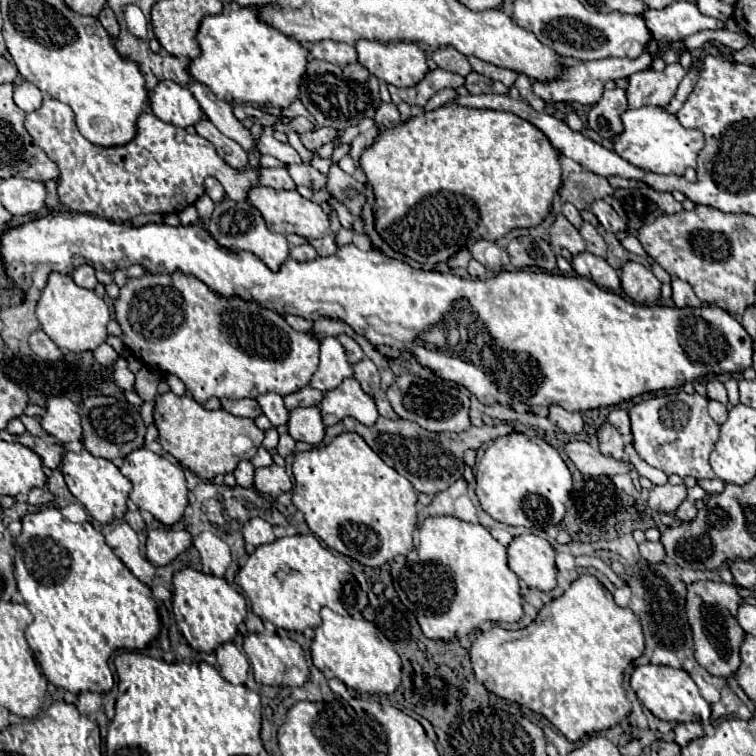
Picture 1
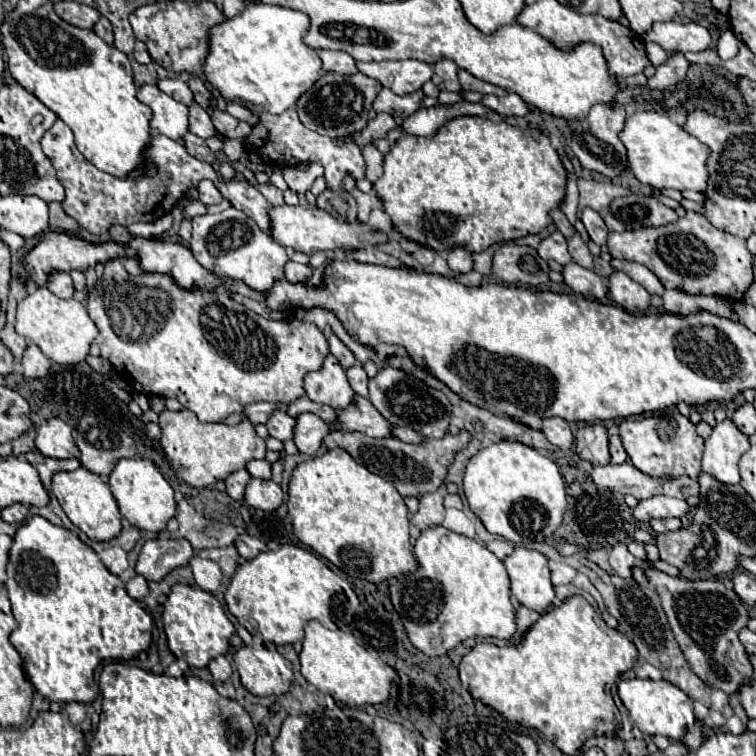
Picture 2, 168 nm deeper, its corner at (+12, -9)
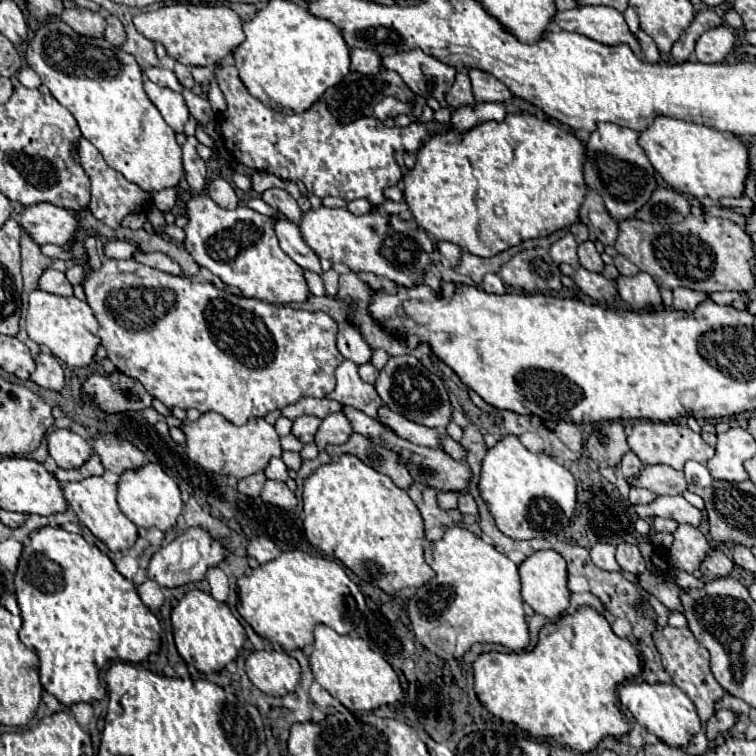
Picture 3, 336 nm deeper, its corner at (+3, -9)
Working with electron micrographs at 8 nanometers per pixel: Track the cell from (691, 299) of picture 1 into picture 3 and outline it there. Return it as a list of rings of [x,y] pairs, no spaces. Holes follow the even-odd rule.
[[[679,287],[673,291],[673,307],[681,309],[681,311],[695,311],[695,307],[705,299],[709,299],[709,295],[693,291],[693,289]]]

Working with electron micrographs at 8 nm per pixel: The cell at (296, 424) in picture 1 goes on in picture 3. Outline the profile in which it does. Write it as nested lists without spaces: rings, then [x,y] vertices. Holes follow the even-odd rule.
[[[331,413],[329,417],[323,419],[321,429],[317,431],[315,443],[317,443],[319,451],[323,451],[325,445],[329,445],[329,443],[345,443],[351,437],[351,433],[353,433],[353,429],[351,429],[349,419],[343,413]]]

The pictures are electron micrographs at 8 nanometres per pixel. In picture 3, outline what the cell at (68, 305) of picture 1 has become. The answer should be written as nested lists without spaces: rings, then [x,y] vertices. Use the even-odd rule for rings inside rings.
[[[35,289],[29,295],[29,307],[27,307],[25,321],[27,321],[29,337],[35,343],[45,345],[55,357],[59,357],[69,367],[85,367],[93,361],[95,349],[99,345],[99,337],[97,337],[99,323],[91,307],[85,301],[77,299],[75,295],[59,297],[59,295],[51,295],[41,289]]]

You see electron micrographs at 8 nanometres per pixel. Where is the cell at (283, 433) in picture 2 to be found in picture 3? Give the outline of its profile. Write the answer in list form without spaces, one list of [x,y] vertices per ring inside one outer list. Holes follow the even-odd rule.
[[[303,415],[303,417],[297,417],[297,419],[293,421],[293,431],[291,431],[291,433],[293,433],[297,439],[301,439],[303,443],[313,443],[319,425],[321,425],[321,419],[319,419],[319,417]]]

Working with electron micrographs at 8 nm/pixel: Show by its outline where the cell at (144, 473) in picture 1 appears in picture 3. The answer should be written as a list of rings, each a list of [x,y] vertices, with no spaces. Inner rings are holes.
[[[147,463],[143,467],[139,467],[137,471],[123,473],[119,479],[117,501],[119,501],[119,509],[123,511],[123,515],[127,519],[131,519],[137,527],[145,527],[145,529],[157,527],[161,531],[171,529],[183,509],[183,501],[181,501],[177,483],[155,463]]]

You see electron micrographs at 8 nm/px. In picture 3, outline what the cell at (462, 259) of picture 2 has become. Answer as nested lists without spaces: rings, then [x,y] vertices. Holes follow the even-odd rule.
[[[437,241],[437,249],[441,251],[441,255],[443,255],[451,265],[457,265],[457,263],[459,263],[461,249],[459,249],[455,243],[449,243],[449,241]]]

